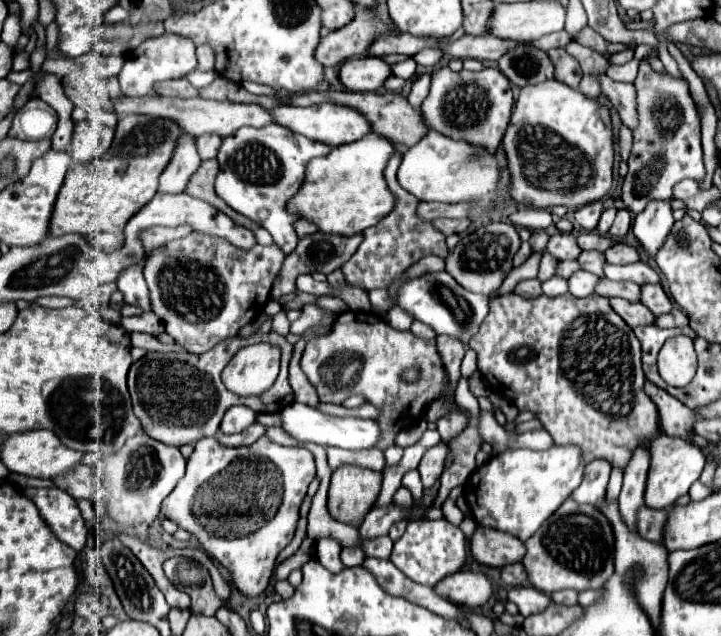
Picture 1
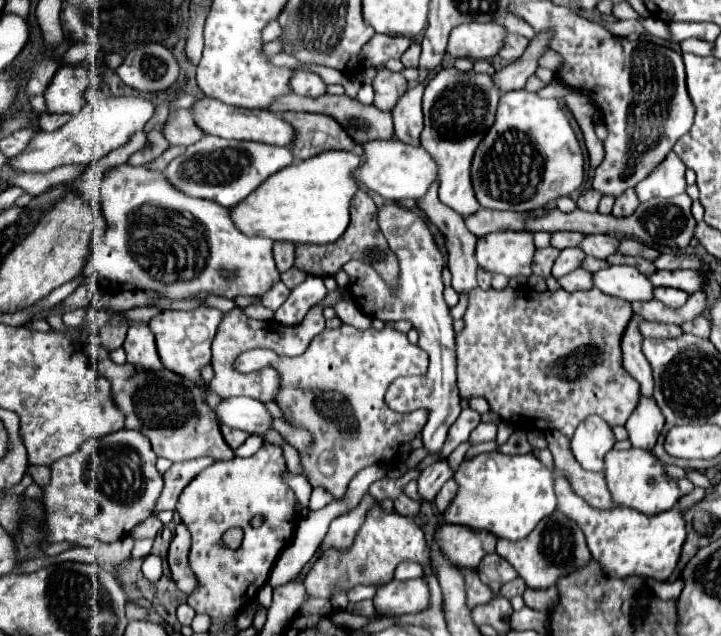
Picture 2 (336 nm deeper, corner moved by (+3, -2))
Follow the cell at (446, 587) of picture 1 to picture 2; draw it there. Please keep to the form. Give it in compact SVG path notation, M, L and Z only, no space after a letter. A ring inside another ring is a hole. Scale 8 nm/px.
M421 578L415 580L391 580L375 592L375 610L381 616L417 614L429 604L429 588Z

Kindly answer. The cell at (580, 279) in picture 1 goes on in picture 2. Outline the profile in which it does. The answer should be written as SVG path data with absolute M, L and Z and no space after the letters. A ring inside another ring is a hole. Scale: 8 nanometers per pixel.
M609 266L593 274L595 288L627 302L651 300L653 284L635 266Z

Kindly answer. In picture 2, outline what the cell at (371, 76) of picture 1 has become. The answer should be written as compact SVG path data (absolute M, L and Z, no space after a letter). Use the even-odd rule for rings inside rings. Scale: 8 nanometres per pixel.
M299 70L299 72L295 72L295 76L291 76L291 92L293 94L315 98L315 96L323 96L325 88L327 86L323 84L323 80L313 72Z

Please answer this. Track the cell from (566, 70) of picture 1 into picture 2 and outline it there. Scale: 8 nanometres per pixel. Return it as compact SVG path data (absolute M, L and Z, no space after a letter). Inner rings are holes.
M509 32L507 40L503 40L503 48L499 50L499 56L505 58L507 62L513 62L513 60L517 60L517 58L523 56L523 50L527 48L527 44L529 44L527 38Z

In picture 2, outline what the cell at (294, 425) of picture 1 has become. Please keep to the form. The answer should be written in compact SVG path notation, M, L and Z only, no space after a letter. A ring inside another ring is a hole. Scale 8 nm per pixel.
M223 398L213 412L219 424L227 424L229 428L245 430L249 434L261 434L271 428L271 414L265 410L263 402L255 398Z

